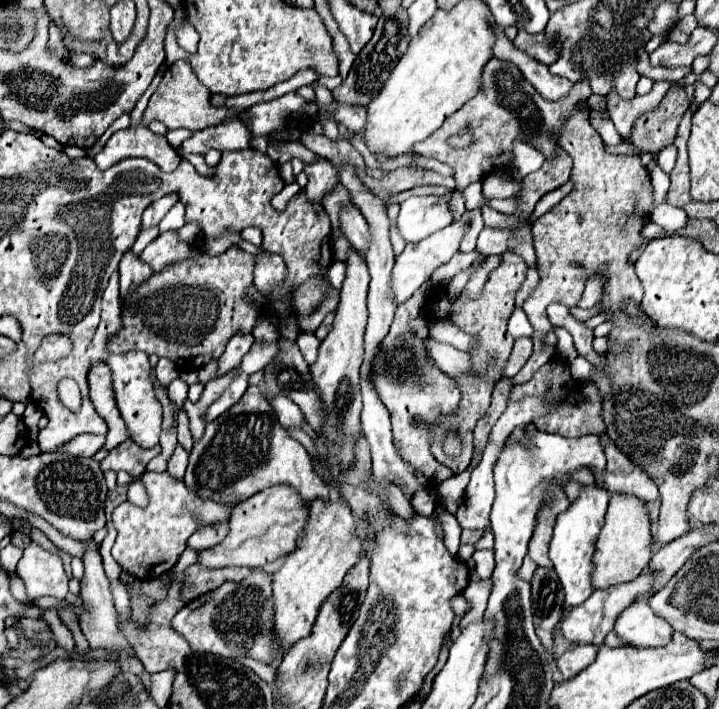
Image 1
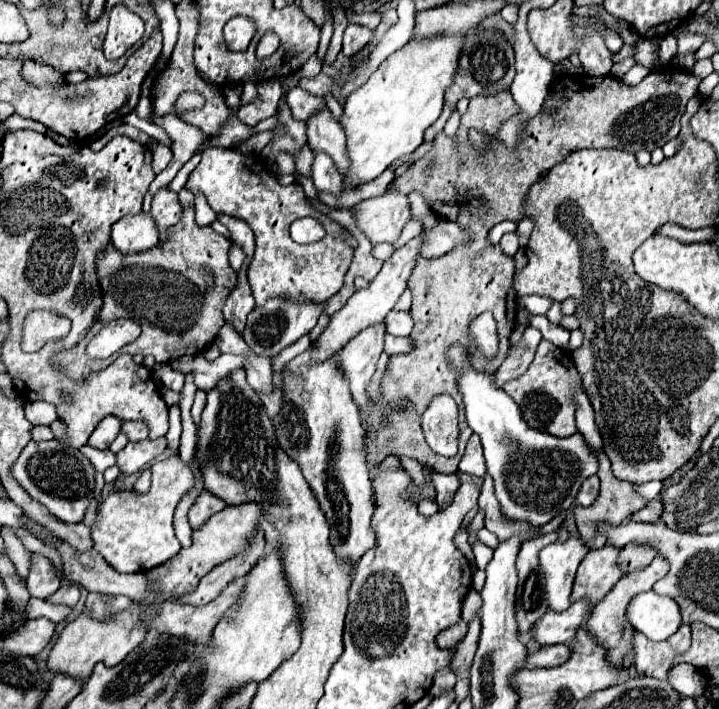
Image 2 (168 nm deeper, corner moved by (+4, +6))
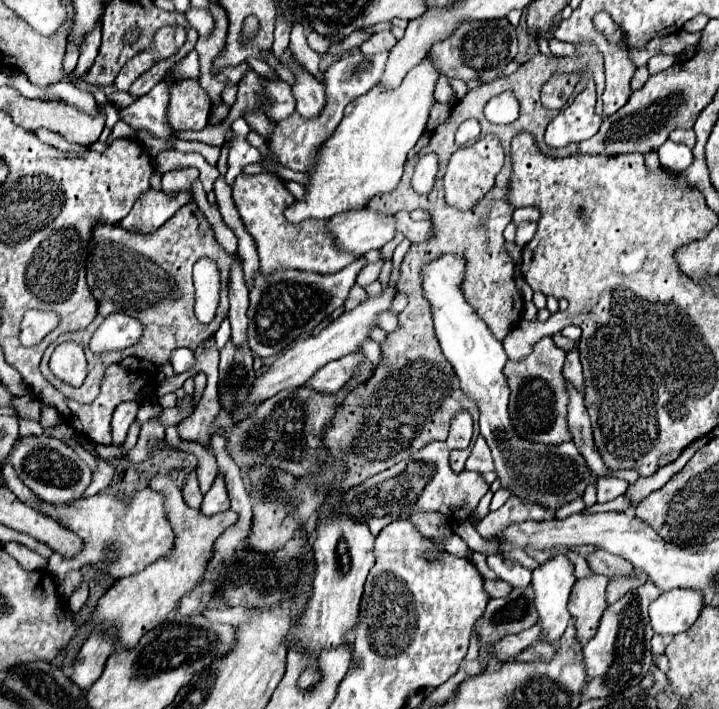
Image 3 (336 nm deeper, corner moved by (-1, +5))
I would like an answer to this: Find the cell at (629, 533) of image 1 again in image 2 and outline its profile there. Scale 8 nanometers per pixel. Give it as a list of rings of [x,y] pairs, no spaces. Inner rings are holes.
[[[606,545],[602,549],[590,551],[584,557],[574,579],[574,589],[570,595],[572,603],[580,599],[588,599],[590,607],[594,607],[608,595],[608,591],[622,577],[622,571],[616,563],[618,553],[620,553],[618,549]]]

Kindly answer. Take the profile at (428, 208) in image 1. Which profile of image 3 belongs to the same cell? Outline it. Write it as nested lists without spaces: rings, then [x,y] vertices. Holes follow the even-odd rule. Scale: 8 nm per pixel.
[[[357,208],[341,212],[329,220],[329,232],[339,248],[363,256],[369,250],[381,250],[395,236],[395,216]]]

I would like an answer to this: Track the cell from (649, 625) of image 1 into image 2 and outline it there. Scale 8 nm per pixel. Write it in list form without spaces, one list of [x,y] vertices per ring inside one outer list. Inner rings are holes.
[[[654,591],[636,595],[626,615],[636,631],[644,633],[650,641],[668,639],[678,631],[682,623],[678,603],[668,595],[658,595]]]

